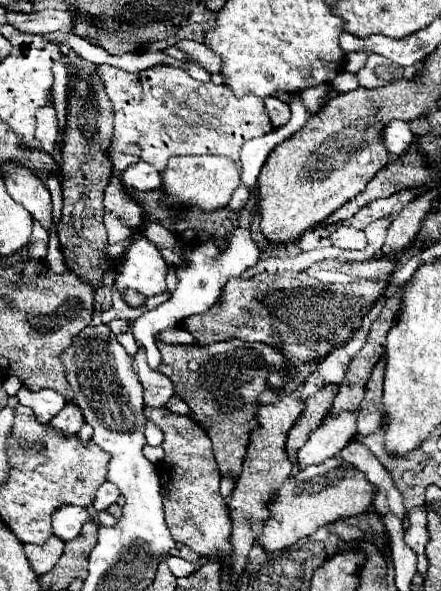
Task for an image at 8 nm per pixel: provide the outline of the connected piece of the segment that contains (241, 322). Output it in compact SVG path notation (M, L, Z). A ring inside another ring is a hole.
M390 258L370 260L370 262L340 262L340 260L324 260L310 266L304 272L286 272L282 276L256 274L252 278L230 278L220 300L204 314L190 316L182 320L180 328L190 332L198 344L214 344L230 338L240 340L258 340L270 344L298 362L308 362L308 358L326 356L336 346L342 346L350 340L352 332L360 326L362 318L370 312L370 308L382 298L382 290L388 286L392 274Z

